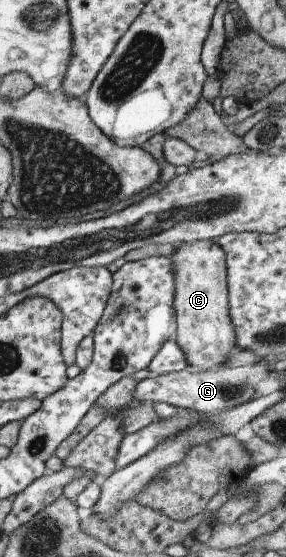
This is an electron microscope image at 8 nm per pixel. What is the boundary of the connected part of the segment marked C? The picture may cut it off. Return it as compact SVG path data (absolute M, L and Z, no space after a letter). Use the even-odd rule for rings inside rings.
M216 239L176 244L174 263L175 341L186 355L189 368L206 371L220 368L236 349L236 333L228 309L227 269L224 249Z

